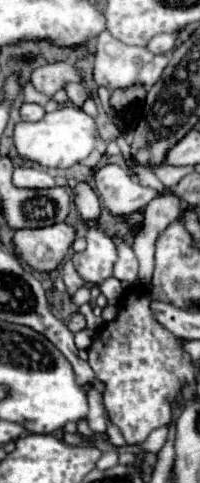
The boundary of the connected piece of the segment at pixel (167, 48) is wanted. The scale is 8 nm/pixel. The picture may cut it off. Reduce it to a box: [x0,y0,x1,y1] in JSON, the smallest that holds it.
[148,32,180,54]

